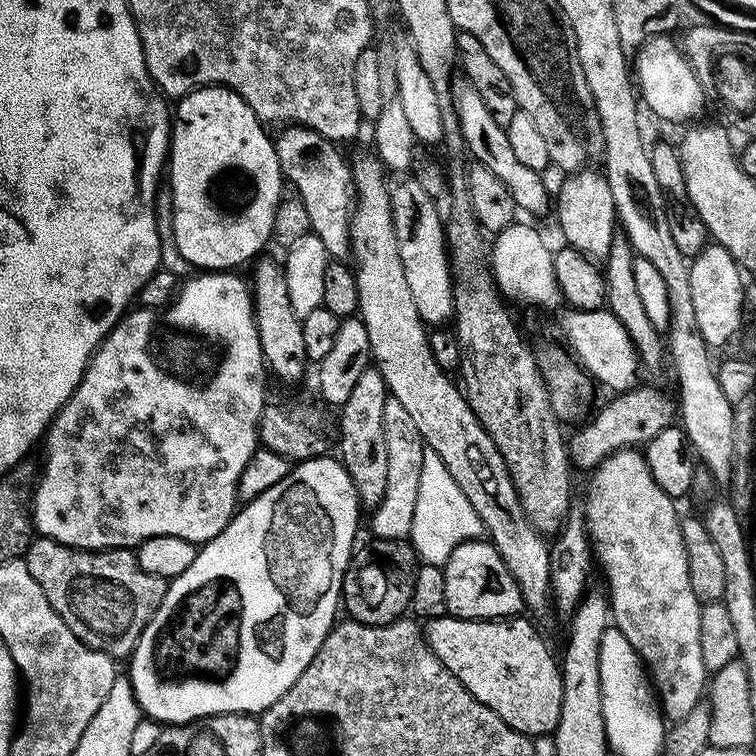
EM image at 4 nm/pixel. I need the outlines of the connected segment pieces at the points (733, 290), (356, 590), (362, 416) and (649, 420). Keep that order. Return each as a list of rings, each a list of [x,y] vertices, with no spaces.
[[[708,242],[702,248],[695,253],[696,261],[692,260],[689,267],[690,293],[696,330],[708,346],[714,346],[726,343],[740,328],[740,319],[744,316],[745,277],[736,259],[720,244]]]
[[[373,539],[371,543],[365,548],[357,547],[348,562],[344,572],[342,608],[359,624],[382,626],[401,619],[409,611],[418,556],[413,545],[404,540]]]
[[[370,366],[355,384],[350,398],[339,405],[340,453],[338,459],[354,482],[356,495],[365,509],[375,510],[386,494],[386,442],[384,441],[384,411],[390,393],[380,369]]]
[[[643,384],[610,399],[612,400],[593,418],[591,424],[570,436],[572,442],[573,440],[580,442],[580,449],[574,452],[574,460],[576,464],[580,463],[585,472],[599,467],[601,461],[611,456],[613,452],[620,451],[622,448],[647,444],[662,430],[671,427],[673,423],[673,401],[671,404],[668,397],[659,396],[654,389]]]

